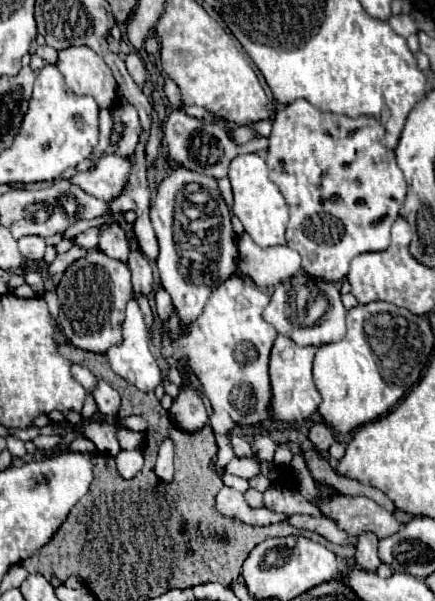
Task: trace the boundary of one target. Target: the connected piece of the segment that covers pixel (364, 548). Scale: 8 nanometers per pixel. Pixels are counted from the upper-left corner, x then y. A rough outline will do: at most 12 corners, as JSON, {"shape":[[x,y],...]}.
{"shape":[[364,533],[356,543],[356,563],[360,569],[380,567],[378,537]]}

